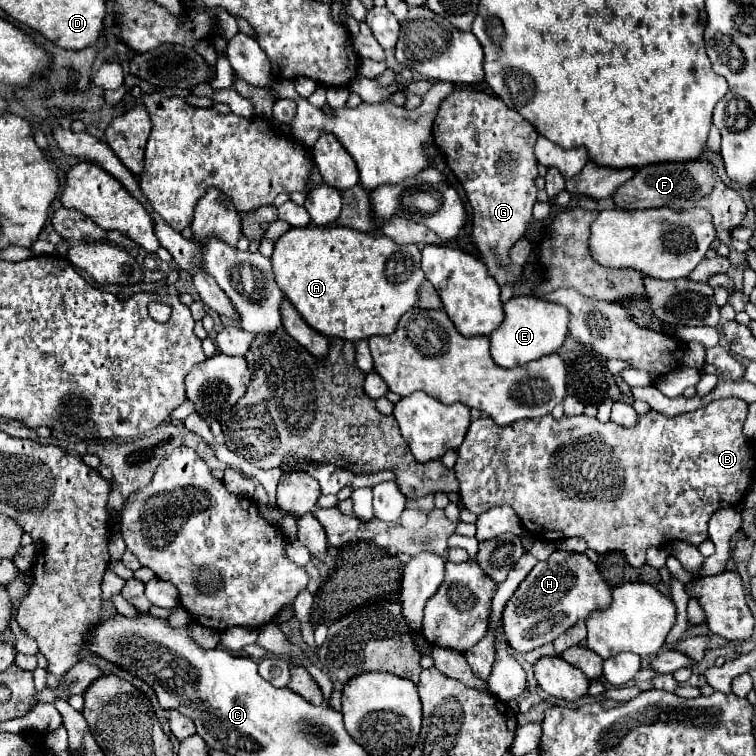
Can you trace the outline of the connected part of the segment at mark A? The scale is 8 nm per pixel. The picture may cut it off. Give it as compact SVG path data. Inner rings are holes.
M311 225L311 227L301 227L301 229L289 229L285 235L281 235L277 239L275 251L271 257L273 271L277 275L277 283L283 289L283 293L287 295L287 299L293 303L293 307L299 311L299 315L321 335L331 337L331 339L345 339L345 341L361 341L361 339L369 339L371 335L391 335L395 331L399 317L417 305L417 289L425 281L419 261L421 261L419 245L399 245L379 233L363 233L363 231L355 231L355 229L339 227L339 225L333 225L333 227L313 227Z

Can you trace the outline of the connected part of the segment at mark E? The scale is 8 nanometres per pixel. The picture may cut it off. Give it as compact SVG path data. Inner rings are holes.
M511 297L505 305L505 319L497 331L489 335L491 341L491 357L501 367L517 367L527 365L543 355L557 353L569 333L569 311L563 305L549 303L537 297Z

